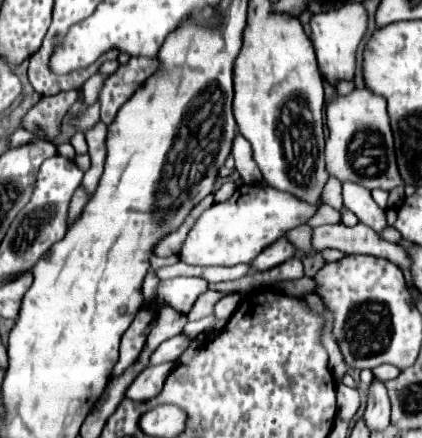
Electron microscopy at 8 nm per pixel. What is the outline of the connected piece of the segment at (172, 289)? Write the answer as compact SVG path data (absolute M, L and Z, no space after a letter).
M169 278L163 280L157 288L157 296L151 302L145 302L143 306L149 308L153 306L155 310L159 310L159 306L163 302L171 304L175 310L187 314L191 310L191 306L195 304L195 300L199 298L199 294L203 294L207 290L207 280L205 278Z

